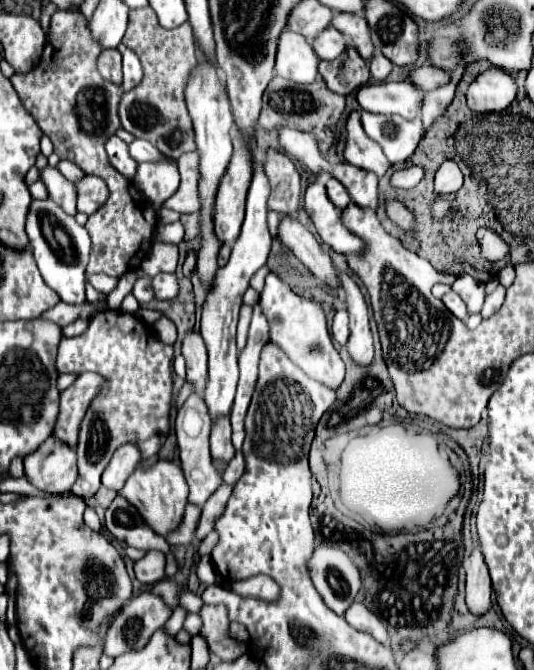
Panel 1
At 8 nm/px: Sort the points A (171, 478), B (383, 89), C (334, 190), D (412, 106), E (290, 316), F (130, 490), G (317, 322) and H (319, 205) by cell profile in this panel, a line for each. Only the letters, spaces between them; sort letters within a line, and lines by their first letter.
A F
B D
C
E G
H

